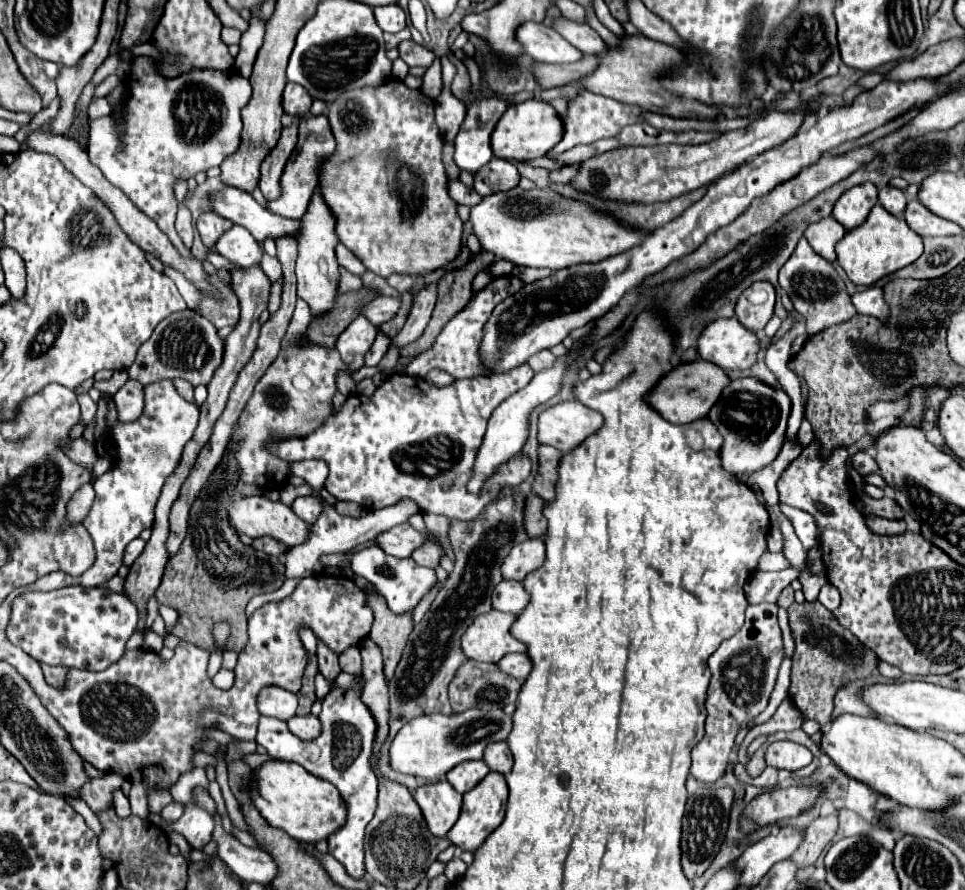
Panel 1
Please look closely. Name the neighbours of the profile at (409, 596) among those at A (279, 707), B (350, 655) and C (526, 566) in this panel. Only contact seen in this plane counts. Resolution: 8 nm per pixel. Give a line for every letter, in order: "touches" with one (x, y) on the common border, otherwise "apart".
A: apart
B: apart
C: apart

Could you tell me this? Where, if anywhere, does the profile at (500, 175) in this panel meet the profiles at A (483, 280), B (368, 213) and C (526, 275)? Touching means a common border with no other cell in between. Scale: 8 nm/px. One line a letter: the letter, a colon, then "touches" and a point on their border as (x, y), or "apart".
A: apart
B: apart
C: apart

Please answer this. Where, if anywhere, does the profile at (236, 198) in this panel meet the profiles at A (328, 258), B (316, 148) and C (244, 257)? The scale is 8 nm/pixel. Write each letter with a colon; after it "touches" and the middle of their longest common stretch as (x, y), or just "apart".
A: touches (300, 228)
B: touches (281, 216)
C: touches (248, 232)

